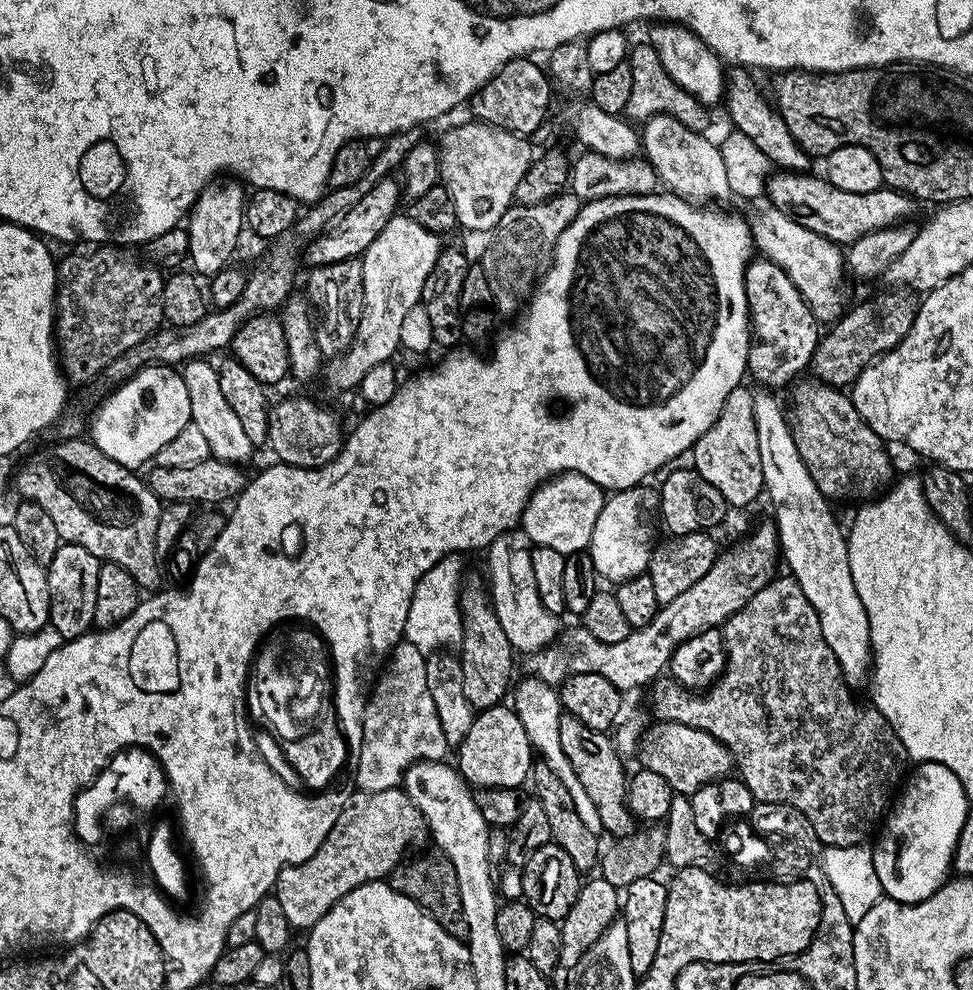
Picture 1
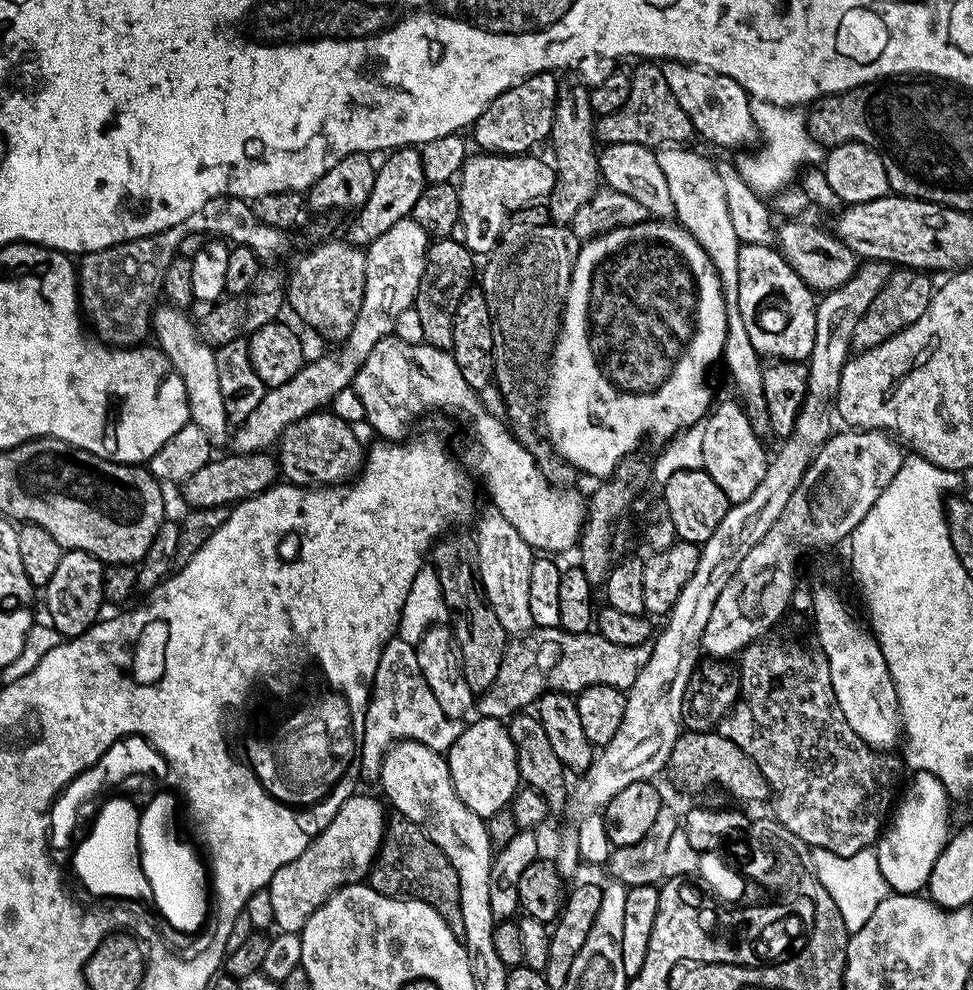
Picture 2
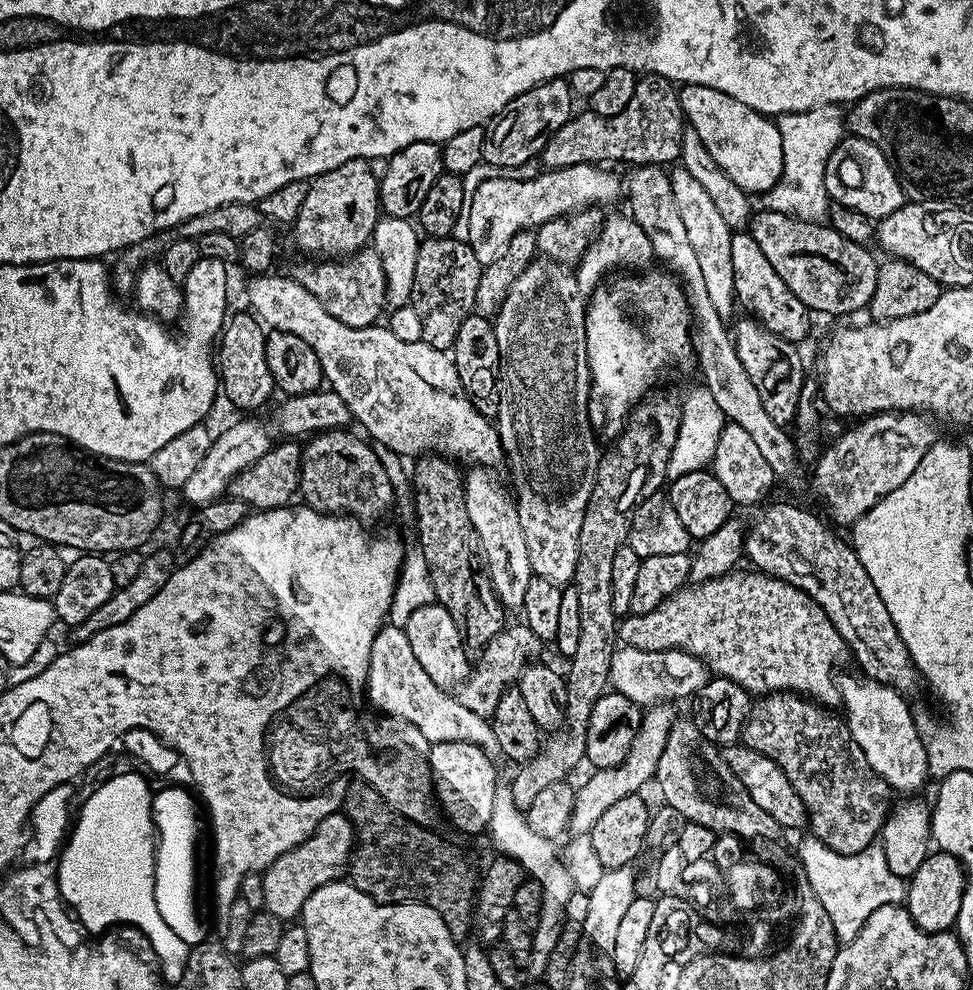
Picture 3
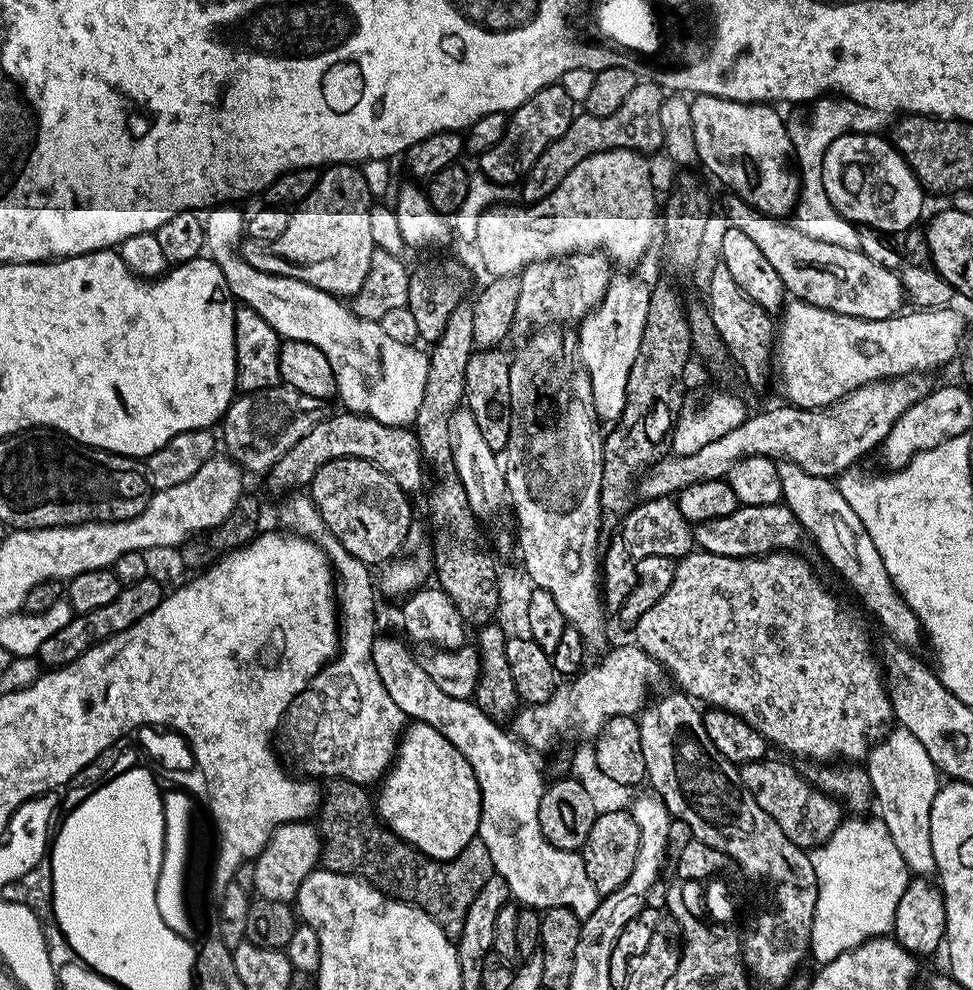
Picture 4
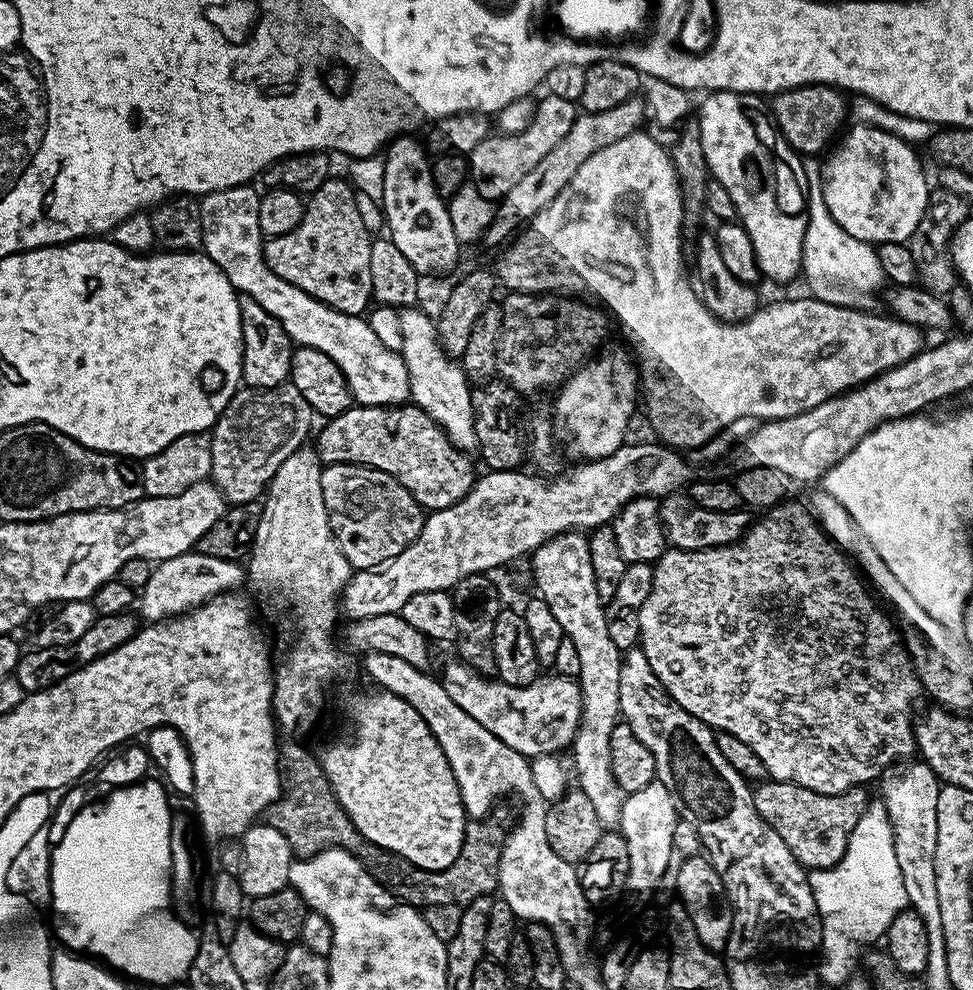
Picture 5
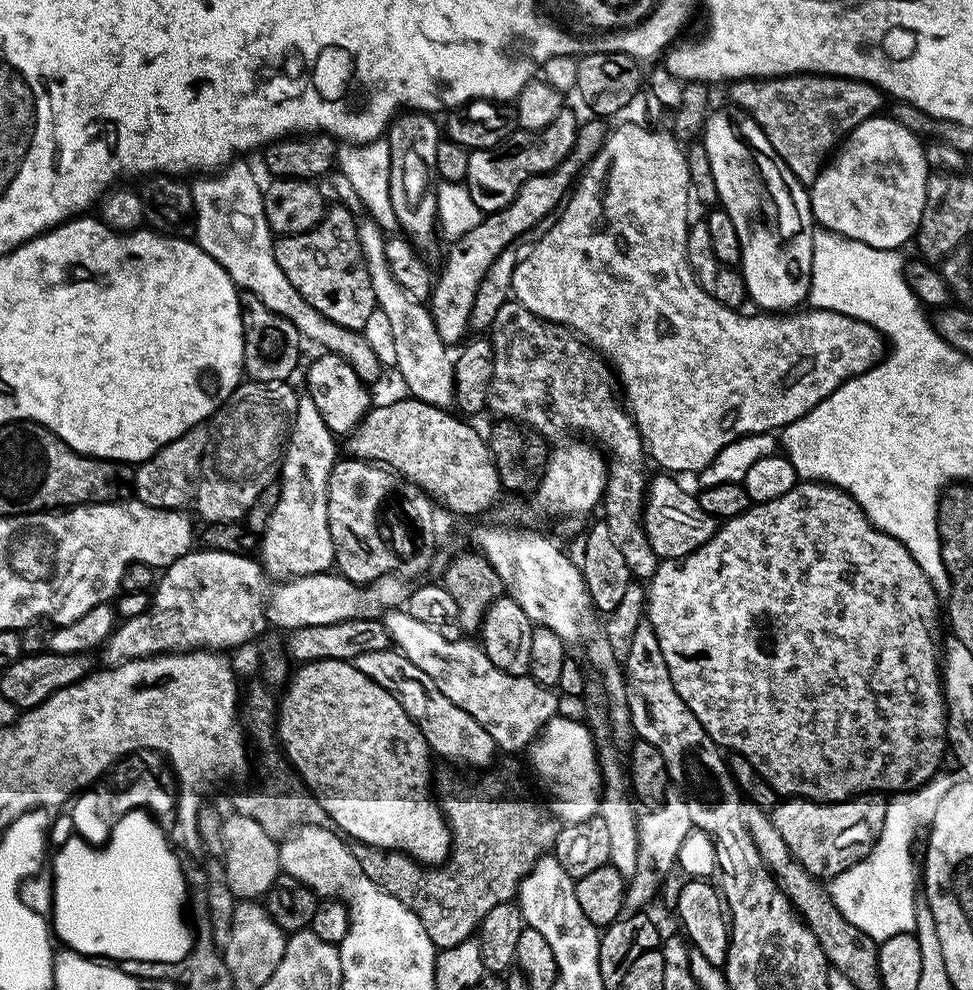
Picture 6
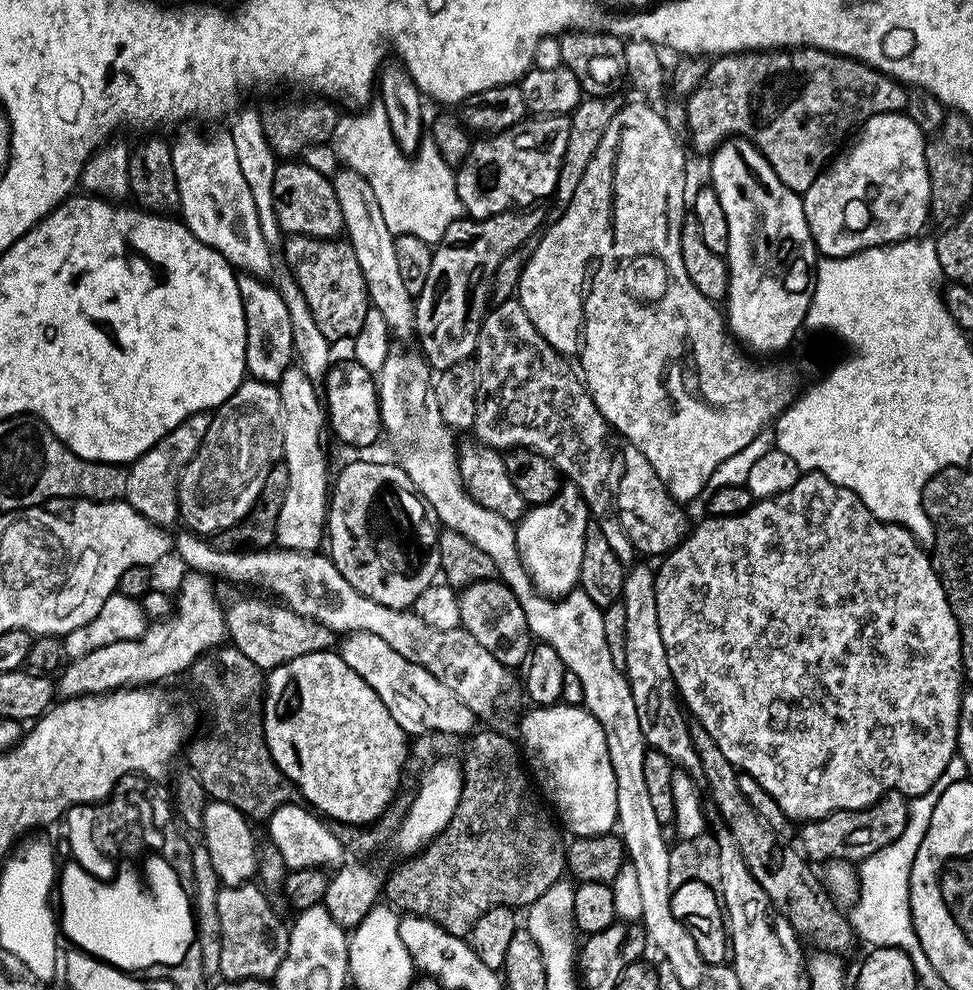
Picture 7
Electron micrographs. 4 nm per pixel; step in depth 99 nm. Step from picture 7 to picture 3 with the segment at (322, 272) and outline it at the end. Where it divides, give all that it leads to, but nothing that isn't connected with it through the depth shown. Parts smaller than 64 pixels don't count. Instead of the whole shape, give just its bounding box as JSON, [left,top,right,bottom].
[294,160,381,258]

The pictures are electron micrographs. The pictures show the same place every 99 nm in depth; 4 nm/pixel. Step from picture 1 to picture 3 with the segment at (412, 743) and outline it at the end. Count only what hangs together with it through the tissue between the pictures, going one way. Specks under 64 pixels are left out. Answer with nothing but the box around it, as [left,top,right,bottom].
[367,622,496,750]

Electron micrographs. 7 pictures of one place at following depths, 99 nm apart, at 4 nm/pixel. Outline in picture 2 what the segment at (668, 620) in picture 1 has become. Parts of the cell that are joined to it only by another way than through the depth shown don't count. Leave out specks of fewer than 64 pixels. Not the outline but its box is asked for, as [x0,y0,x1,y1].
[474,627,649,721]

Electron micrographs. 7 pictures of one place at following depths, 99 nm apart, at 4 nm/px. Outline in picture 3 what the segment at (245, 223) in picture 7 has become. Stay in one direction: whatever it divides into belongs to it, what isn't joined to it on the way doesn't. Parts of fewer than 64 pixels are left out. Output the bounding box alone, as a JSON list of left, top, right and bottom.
[247,274,505,470]

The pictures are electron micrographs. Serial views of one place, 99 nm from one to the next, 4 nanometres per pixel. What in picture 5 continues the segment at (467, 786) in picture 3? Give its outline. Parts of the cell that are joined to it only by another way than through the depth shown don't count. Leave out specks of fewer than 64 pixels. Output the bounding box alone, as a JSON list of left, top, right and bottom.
[319,691,470,872]

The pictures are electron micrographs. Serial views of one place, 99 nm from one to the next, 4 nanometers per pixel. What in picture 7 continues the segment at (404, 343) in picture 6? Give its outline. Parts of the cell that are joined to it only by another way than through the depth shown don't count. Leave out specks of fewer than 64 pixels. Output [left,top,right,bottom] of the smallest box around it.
[331,170,416,337]

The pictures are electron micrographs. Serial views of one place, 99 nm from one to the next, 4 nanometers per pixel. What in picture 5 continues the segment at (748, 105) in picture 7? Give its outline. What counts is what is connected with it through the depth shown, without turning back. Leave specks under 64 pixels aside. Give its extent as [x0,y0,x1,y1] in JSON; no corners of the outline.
[770,84,850,158]

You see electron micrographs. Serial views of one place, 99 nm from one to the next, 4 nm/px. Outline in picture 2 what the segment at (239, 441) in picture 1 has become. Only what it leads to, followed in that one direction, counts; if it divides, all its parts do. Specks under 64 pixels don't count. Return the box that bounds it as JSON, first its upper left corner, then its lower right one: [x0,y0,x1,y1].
[150,302,230,445]

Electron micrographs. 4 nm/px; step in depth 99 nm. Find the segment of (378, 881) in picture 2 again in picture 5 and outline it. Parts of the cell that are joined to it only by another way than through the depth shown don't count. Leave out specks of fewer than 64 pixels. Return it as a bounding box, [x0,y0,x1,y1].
[266,743,505,942]

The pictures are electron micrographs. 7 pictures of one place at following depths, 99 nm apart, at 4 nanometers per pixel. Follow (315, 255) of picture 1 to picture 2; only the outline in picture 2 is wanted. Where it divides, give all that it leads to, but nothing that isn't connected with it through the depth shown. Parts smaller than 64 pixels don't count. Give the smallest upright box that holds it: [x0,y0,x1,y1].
[346,146,425,246]

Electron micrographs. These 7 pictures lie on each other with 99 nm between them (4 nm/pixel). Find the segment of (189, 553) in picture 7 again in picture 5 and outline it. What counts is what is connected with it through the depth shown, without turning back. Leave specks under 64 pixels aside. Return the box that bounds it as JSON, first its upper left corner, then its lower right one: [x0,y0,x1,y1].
[440,661,581,760]

